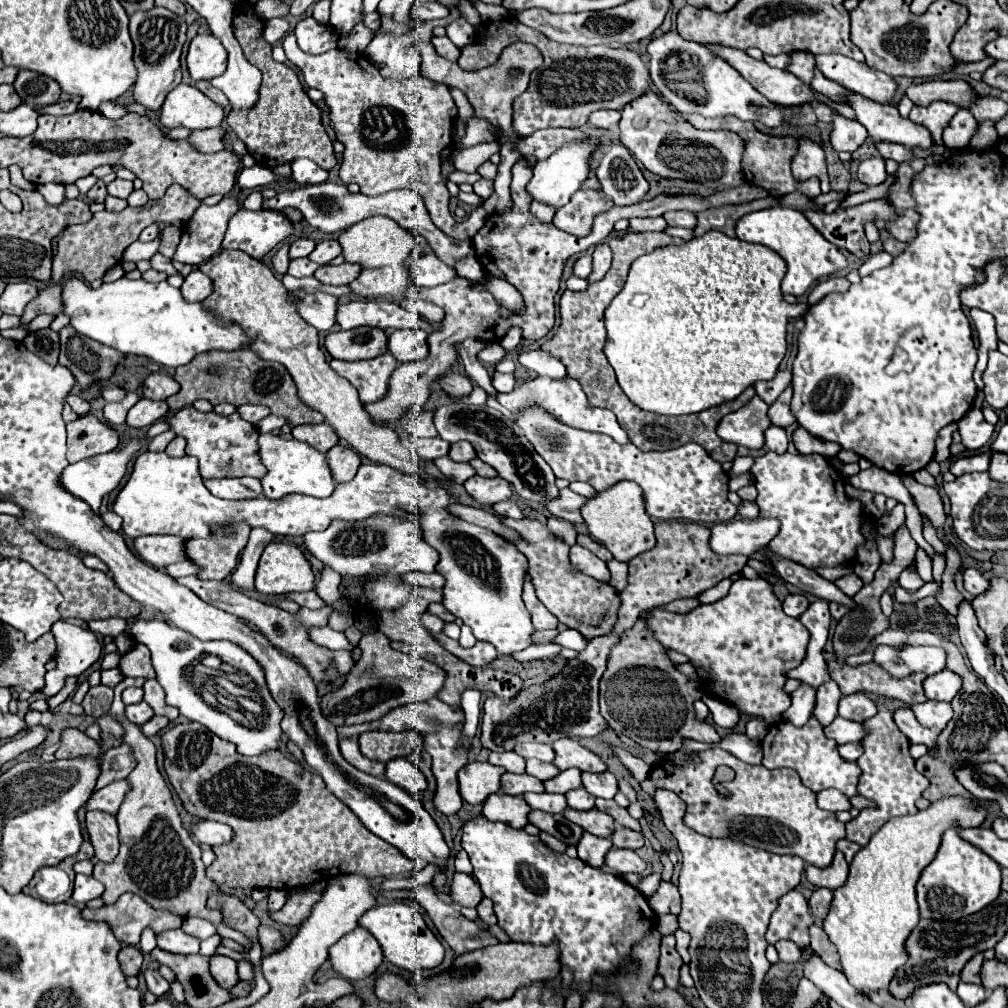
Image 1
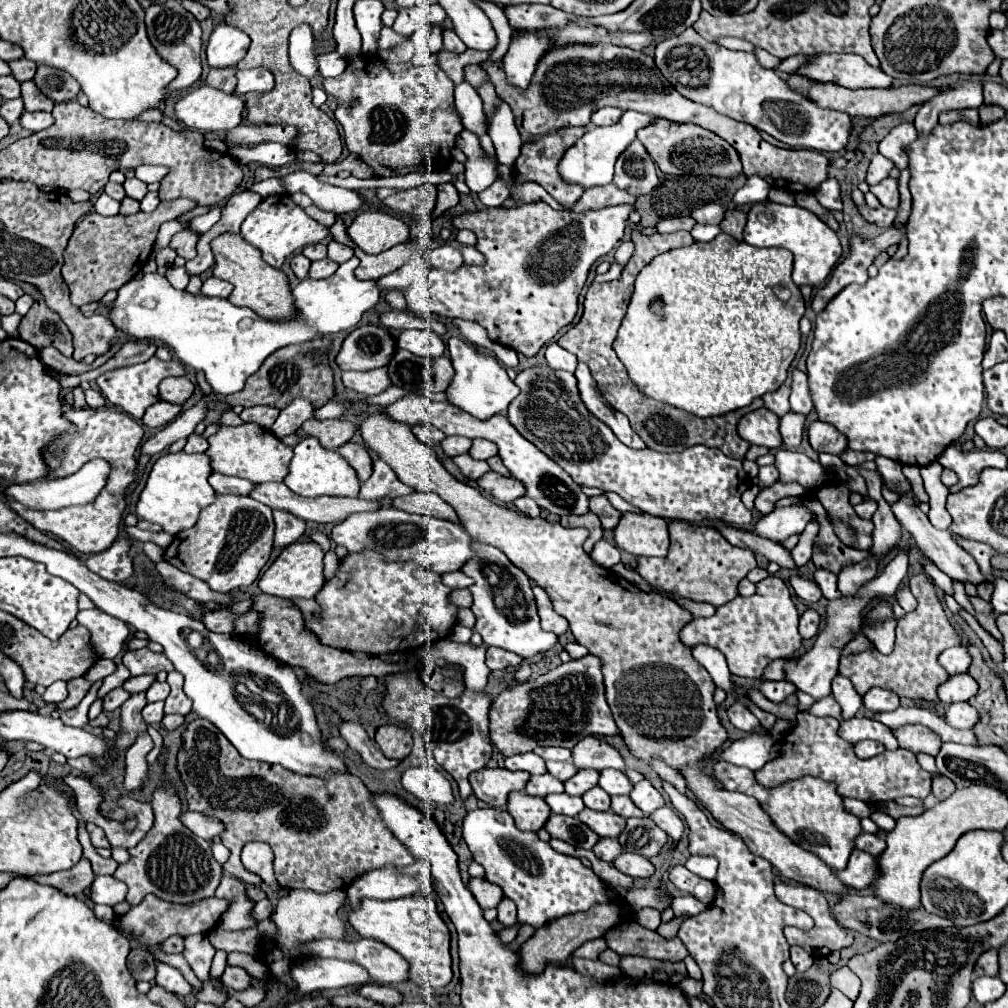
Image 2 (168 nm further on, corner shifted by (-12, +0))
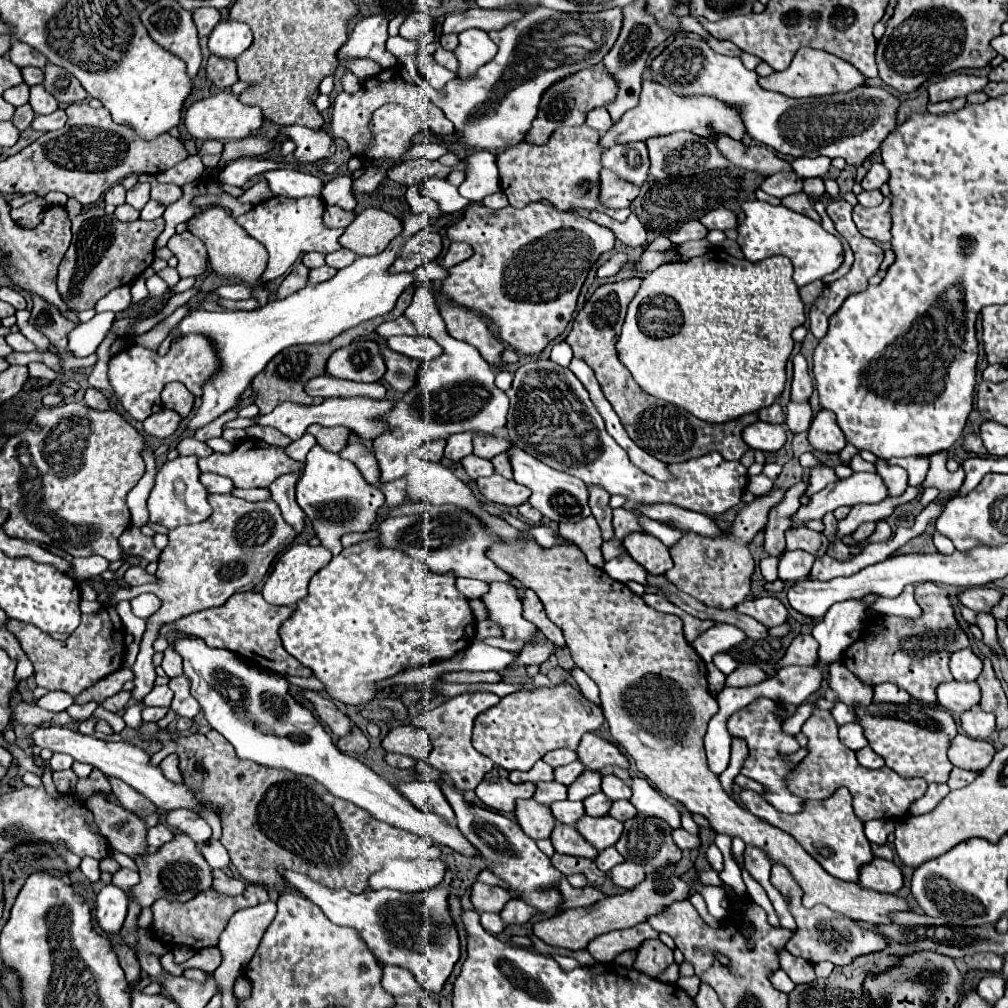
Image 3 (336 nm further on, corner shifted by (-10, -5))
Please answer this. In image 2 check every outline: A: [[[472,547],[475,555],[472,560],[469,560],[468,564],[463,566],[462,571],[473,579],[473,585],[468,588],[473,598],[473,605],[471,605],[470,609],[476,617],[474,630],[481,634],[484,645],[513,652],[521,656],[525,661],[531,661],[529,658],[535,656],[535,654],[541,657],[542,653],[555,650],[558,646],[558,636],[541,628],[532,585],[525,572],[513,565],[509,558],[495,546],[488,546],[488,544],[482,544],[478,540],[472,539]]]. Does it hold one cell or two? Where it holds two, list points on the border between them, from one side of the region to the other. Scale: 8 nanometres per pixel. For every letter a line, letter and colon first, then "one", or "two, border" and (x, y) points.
A: one

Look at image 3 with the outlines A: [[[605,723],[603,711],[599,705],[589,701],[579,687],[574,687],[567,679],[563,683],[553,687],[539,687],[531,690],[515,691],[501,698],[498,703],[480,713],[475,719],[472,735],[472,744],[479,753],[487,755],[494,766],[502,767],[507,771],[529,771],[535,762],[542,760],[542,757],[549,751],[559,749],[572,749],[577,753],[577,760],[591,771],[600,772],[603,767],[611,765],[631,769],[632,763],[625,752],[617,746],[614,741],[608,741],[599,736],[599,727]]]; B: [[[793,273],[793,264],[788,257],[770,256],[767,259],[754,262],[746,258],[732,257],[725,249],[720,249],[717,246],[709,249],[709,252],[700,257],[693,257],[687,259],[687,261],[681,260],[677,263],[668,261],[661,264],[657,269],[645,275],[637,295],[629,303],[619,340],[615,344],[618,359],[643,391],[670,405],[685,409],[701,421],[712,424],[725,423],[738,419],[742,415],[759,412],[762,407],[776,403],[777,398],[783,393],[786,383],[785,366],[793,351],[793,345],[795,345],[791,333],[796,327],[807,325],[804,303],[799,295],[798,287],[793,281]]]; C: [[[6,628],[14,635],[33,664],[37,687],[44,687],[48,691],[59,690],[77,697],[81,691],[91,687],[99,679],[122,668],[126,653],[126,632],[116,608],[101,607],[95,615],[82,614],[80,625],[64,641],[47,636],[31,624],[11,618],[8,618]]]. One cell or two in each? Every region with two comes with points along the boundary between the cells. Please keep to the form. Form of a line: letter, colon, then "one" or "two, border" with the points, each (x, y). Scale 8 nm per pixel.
A: two, border (597, 733), (593, 731), (587, 732), (578, 742), (576, 750)
B: one
C: one

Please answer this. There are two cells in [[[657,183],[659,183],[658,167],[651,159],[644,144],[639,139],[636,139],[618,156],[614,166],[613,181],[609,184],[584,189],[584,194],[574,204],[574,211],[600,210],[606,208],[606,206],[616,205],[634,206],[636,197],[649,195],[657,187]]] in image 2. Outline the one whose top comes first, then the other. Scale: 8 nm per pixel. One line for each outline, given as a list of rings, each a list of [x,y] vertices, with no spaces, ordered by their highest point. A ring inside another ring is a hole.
[[[639,139],[629,144],[614,166],[613,184],[635,197],[649,195],[659,183],[658,167]]]
[[[613,184],[598,185],[584,189],[578,202],[574,204],[575,212],[585,212],[589,210],[600,210],[606,206],[635,205],[636,197],[625,190],[621,190]]]

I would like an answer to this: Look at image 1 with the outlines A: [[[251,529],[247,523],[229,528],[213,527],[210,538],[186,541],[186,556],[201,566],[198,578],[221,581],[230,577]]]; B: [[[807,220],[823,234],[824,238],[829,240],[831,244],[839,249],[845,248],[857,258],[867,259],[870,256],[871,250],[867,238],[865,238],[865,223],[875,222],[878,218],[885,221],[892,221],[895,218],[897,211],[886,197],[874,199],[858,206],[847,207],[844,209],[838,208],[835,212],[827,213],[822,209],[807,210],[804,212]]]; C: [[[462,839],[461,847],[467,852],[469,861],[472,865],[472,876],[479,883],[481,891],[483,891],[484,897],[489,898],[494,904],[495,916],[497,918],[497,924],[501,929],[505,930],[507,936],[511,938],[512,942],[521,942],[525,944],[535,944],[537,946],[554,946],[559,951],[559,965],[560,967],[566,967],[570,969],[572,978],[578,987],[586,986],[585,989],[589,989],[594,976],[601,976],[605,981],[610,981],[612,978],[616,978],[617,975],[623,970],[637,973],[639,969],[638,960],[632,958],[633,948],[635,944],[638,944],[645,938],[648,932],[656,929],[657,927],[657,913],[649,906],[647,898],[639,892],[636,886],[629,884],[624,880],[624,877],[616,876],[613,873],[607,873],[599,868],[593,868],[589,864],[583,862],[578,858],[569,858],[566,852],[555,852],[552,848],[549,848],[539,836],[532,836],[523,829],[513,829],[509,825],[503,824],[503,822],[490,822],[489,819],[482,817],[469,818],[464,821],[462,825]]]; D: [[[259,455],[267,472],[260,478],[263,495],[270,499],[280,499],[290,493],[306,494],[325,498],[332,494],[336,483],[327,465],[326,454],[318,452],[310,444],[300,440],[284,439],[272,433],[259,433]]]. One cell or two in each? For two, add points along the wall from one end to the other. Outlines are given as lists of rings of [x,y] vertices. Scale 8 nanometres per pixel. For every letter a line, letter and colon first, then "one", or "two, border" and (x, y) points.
A: one
B: one
C: one
D: one

